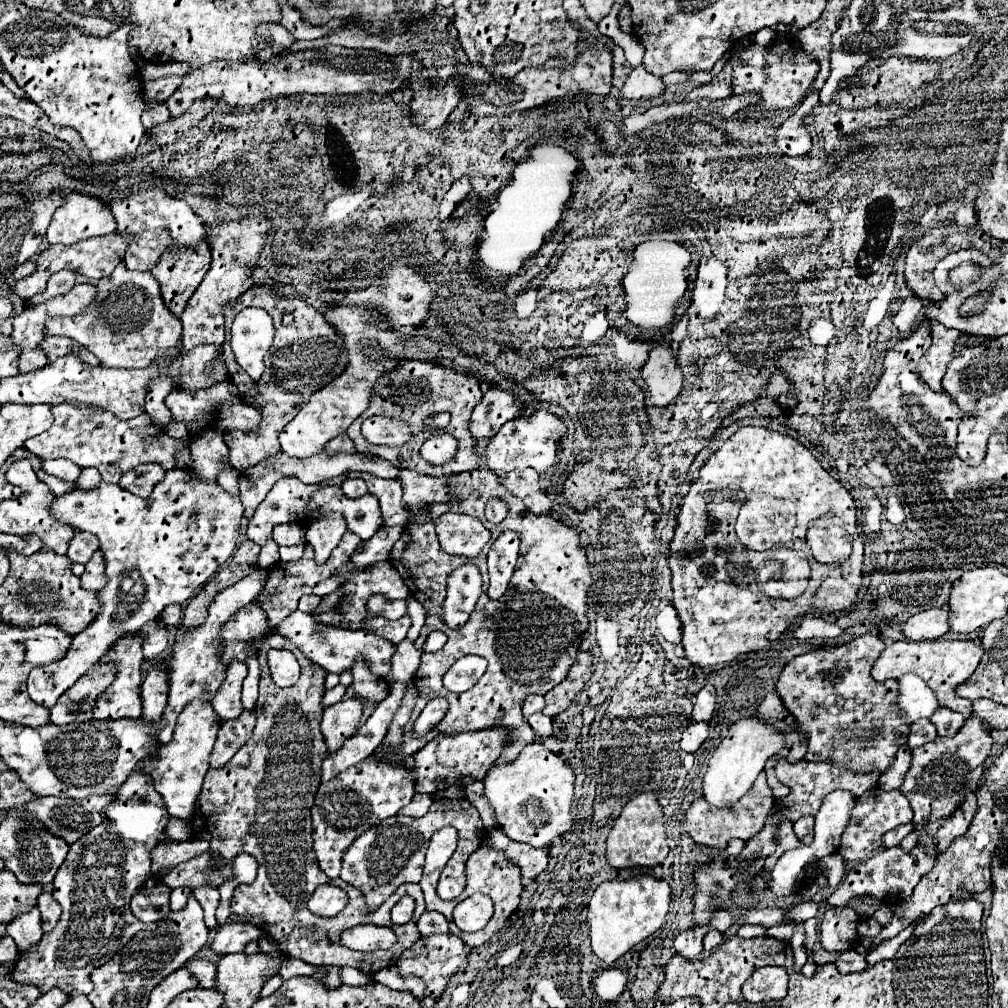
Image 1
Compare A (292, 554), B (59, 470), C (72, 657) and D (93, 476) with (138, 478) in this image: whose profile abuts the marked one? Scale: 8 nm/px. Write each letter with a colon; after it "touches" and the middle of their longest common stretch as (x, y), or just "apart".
A: apart
B: apart
C: touches (140, 496)
D: apart

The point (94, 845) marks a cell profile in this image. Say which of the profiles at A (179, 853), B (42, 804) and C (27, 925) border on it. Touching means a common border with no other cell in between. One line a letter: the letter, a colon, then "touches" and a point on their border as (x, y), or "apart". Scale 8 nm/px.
A: touches (151, 857)
B: touches (85, 834)
C: touches (34, 944)

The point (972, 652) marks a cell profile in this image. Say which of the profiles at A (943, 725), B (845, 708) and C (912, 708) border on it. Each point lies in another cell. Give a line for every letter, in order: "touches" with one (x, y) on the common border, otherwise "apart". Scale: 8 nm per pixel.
A: touches (953, 710)
B: touches (873, 665)
C: touches (925, 682)

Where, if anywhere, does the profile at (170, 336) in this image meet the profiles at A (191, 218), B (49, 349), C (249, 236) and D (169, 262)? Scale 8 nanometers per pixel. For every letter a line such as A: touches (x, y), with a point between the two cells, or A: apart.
A: touches (134, 269)
B: touches (64, 336)
C: touches (182, 330)
D: touches (161, 296)

